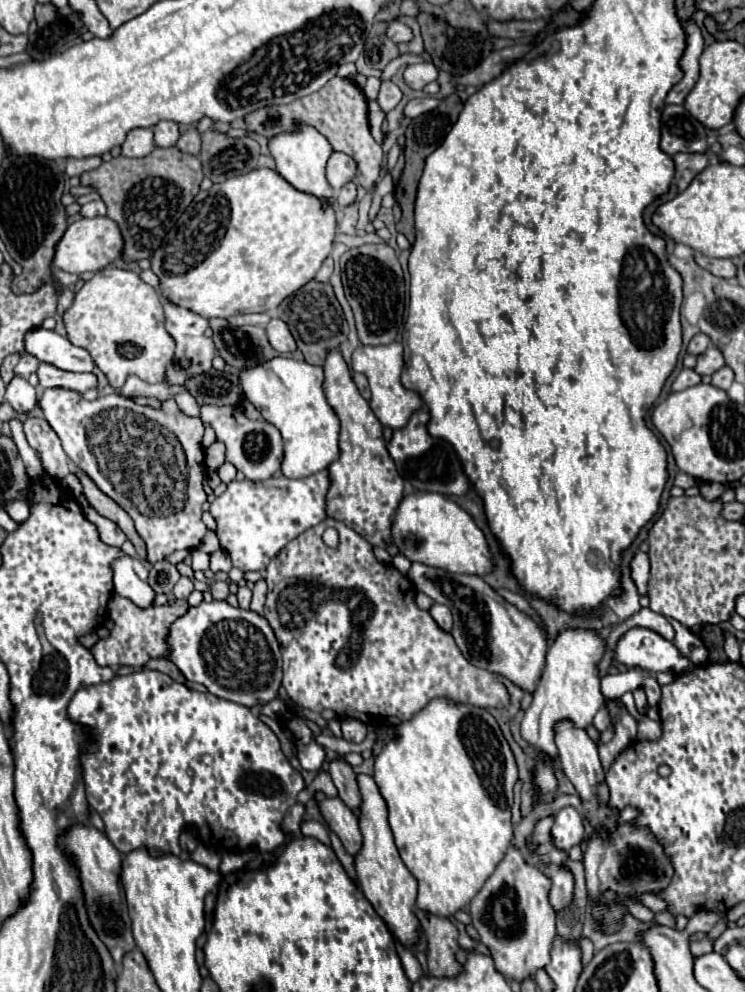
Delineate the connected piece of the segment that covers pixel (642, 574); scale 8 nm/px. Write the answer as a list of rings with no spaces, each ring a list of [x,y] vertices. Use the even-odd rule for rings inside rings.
[[[637,551],[637,555],[631,561],[631,577],[637,583],[639,595],[647,595],[647,583],[649,583],[649,557],[643,551]]]

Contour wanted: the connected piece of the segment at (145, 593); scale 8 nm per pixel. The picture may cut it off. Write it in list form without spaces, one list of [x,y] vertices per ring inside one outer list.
[[[121,555],[117,557],[117,561],[113,561],[111,569],[113,569],[113,583],[117,595],[131,599],[139,607],[151,607],[155,593],[147,585],[149,571],[145,563],[129,555]]]

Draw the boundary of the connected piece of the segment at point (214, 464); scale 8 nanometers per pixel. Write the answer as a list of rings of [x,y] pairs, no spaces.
[[[219,441],[207,449],[207,453],[205,453],[205,463],[207,463],[207,467],[213,469],[213,471],[217,471],[217,469],[225,463],[225,447],[223,447]]]

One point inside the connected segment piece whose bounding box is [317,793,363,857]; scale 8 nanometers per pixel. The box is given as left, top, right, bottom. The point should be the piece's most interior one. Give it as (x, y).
(341, 820)

